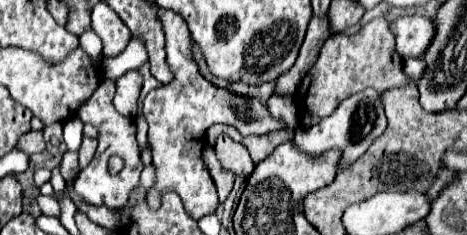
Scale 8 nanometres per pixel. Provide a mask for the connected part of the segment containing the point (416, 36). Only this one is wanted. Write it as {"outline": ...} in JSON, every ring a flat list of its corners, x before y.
{"outline":[[423,16,397,18,391,24,391,30,397,38,397,52,405,60,421,58,427,50,427,44,431,44,431,36,435,36,433,20,427,20]]}

